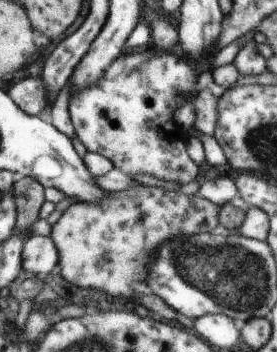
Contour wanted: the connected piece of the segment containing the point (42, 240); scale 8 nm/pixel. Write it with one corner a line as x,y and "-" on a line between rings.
32,235
23,246
23,268
45,277
60,263
60,253
51,236

